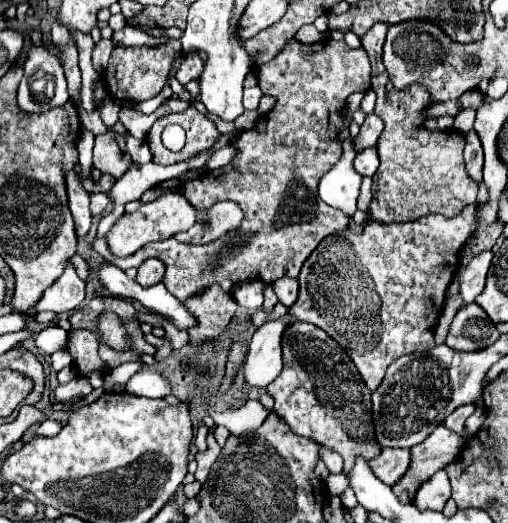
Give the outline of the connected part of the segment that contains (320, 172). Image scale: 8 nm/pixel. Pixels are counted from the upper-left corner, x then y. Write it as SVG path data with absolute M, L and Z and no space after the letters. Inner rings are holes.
M292 38L292 42L286 42L286 46L266 64L258 68L258 86L264 94L274 96L278 102L276 106L266 114L260 116L254 128L238 132L234 138L234 148L238 150L236 158L212 172L204 172L200 178L190 180L184 184L184 196L190 202L196 202L197 209L208 209L214 206L218 200L234 200L240 204L244 212L244 220L240 228L224 234L222 238L208 242L208 244L182 244L176 238L150 242L144 248L140 248L134 256L128 258L116 258L110 254L104 238L92 240L92 250L102 254L106 260L116 264L118 268L139 268L145 260L158 258L166 264L164 274L164 286L170 294L174 294L178 300L186 300L194 294L200 294L202 290L218 284L228 294L239 283L252 279L272 283L280 276L298 278L300 268L304 260L312 254L312 250L326 238L328 234L342 232L348 228L350 218L342 214L336 208L330 208L318 198L318 180L340 160L342 156L342 144L340 144L340 132L348 126L348 120L344 116L346 110L346 98L352 92L366 92L370 88L370 60L364 52L364 48L350 48L344 40L324 40L316 44L302 44Z

